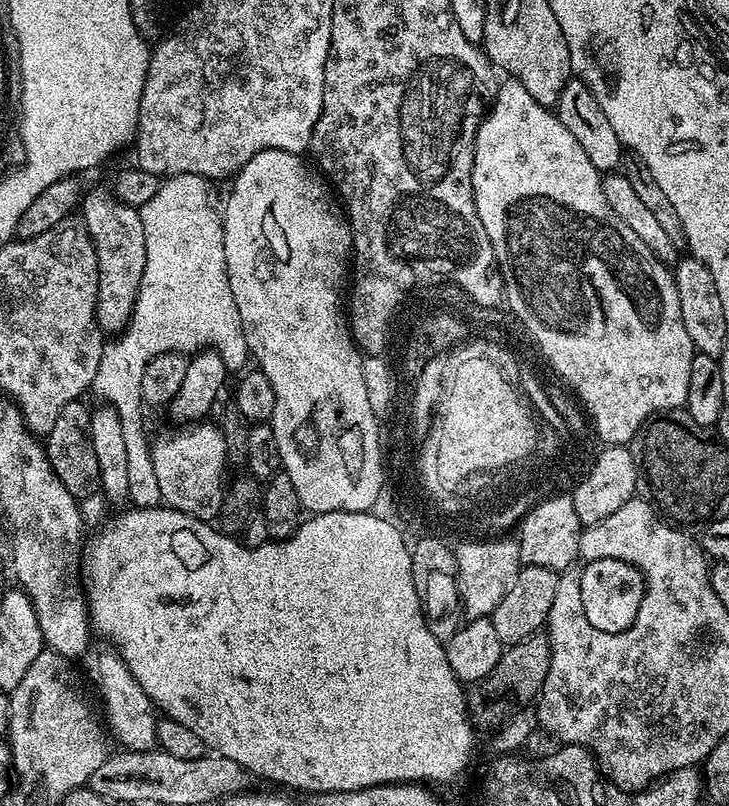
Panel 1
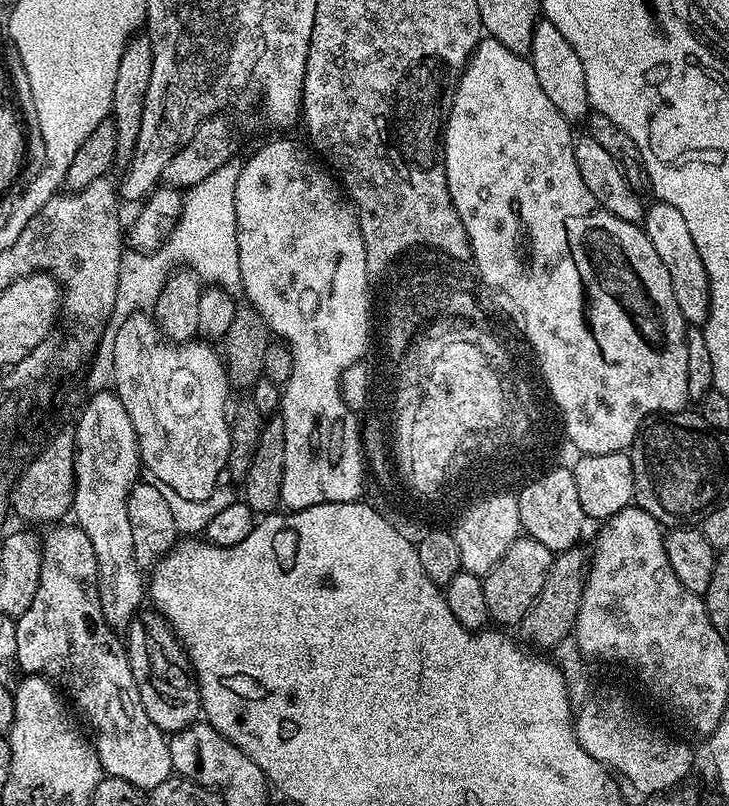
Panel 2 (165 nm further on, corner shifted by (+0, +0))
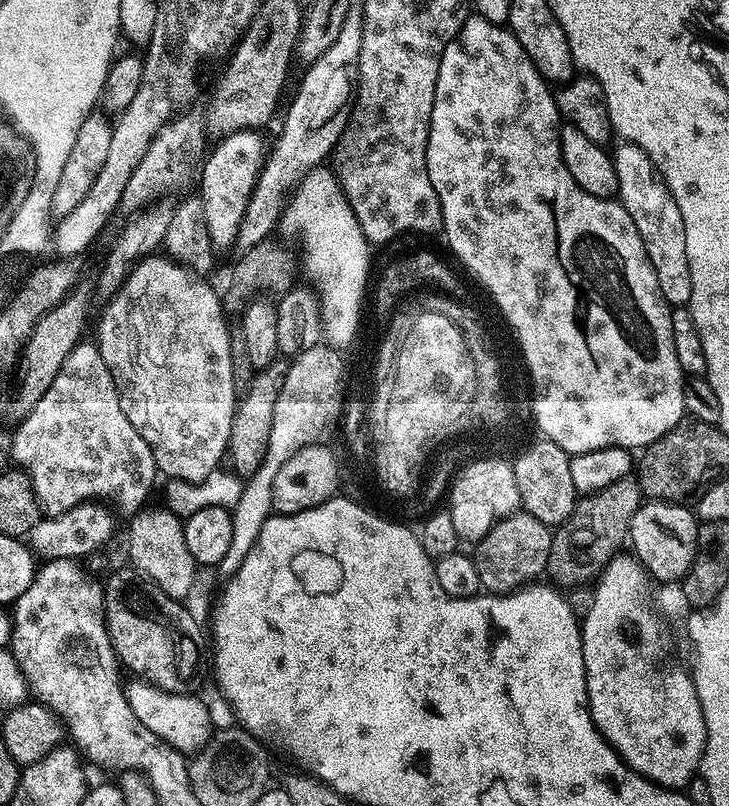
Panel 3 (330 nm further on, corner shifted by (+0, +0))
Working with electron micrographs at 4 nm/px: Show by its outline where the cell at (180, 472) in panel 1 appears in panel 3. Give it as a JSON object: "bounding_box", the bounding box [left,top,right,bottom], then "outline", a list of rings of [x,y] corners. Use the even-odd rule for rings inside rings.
{"bounding_box":[98,254,238,484],"outline":[[[153,254],[141,260],[136,269],[128,275],[128,281],[107,303],[105,308],[108,309],[100,318],[100,340],[98,339],[100,353],[114,378],[114,386],[118,390],[118,398],[122,402],[122,414],[126,414],[126,418],[130,418],[130,426],[134,426],[134,430],[138,430],[138,434],[142,434],[146,446],[150,446],[150,450],[154,454],[157,473],[164,475],[165,472],[165,477],[173,480],[185,480],[190,484],[203,483],[210,473],[221,467],[220,459],[223,461],[228,451],[230,426],[238,403],[230,364],[230,324],[226,322],[228,320],[221,297],[218,292],[216,296],[215,290],[207,284],[208,282],[207,279],[189,272],[186,268],[181,268],[179,264],[160,254]]]}

